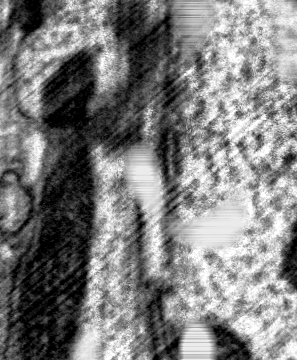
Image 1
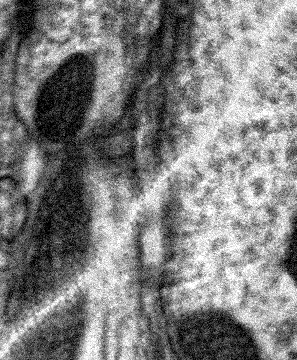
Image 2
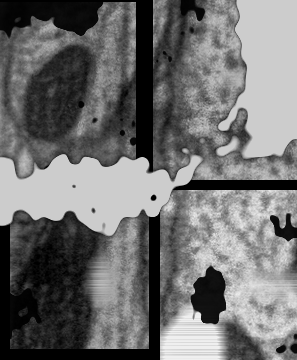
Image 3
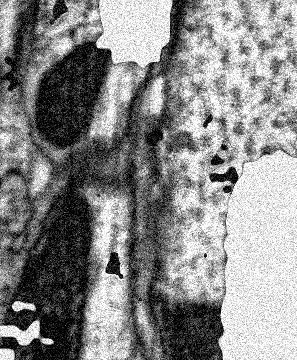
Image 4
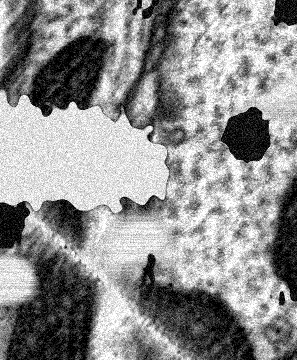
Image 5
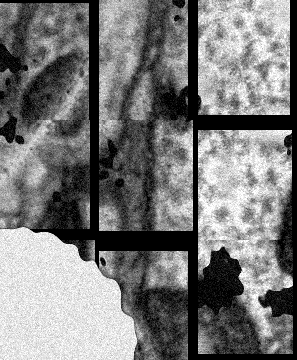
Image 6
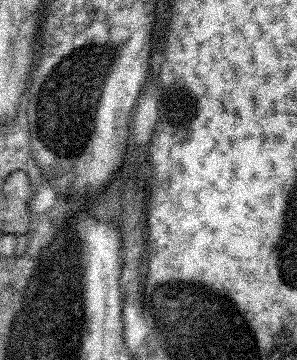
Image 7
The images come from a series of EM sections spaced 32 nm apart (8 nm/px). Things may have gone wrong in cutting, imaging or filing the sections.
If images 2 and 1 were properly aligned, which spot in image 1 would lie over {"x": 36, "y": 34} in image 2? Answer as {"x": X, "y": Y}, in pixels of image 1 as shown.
{"x": 40, "y": 28}

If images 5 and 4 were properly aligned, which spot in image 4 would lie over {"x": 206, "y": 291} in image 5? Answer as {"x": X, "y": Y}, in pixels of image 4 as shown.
{"x": 211, "y": 296}

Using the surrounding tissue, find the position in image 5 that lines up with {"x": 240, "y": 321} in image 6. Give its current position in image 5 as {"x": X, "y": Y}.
{"x": 235, "y": 329}

